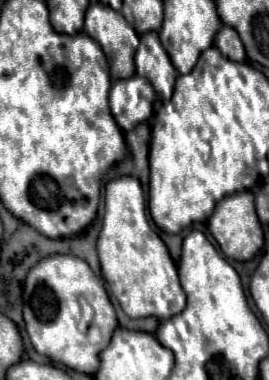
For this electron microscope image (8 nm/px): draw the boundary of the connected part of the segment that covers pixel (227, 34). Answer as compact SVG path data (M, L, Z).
M222 27L216 35L216 43L214 43L220 53L232 61L244 61L246 59L246 51L242 47L242 41L238 39L238 33L232 27Z

